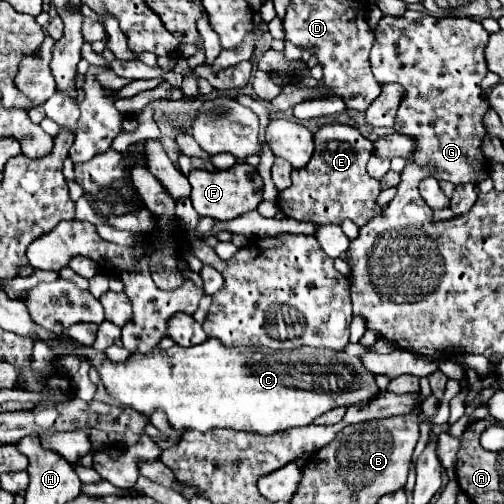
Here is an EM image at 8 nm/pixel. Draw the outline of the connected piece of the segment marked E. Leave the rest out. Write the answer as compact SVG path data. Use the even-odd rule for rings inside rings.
M330 123L314 133L314 155L304 169L292 171L292 185L278 195L278 209L296 221L312 221L316 225L336 223L344 219L354 221L358 227L366 225L372 217L380 215L384 207L376 203L380 195L380 181L372 179L366 171L372 141L362 137L356 127Z

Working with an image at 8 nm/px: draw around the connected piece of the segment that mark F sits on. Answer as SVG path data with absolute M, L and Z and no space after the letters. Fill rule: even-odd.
M236 163L234 167L222 171L206 171L206 169L194 169L188 175L188 181L192 185L192 205L198 215L202 217L214 217L220 221L230 221L246 211L252 211L262 201L262 179L258 171L248 163Z

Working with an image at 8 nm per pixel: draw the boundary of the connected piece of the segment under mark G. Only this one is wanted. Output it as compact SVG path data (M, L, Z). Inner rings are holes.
M406 11L402 17L382 17L376 27L376 41L370 53L374 79L388 83L388 77L394 77L394 83L404 87L404 97L398 107L394 129L402 135L416 139L414 161L418 165L432 165L438 171L438 179L452 181L454 185L466 181L482 181L488 171L488 163L480 151L480 143L486 135L482 125L482 113L488 109L488 103L482 101L482 79L488 71L484 49L488 43L488 31L476 19L468 17L444 17L436 19L424 11Z

